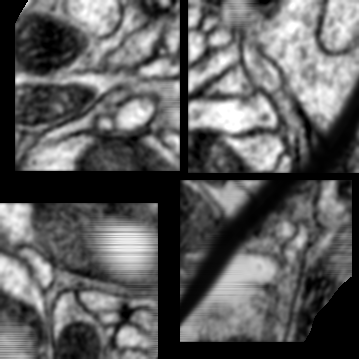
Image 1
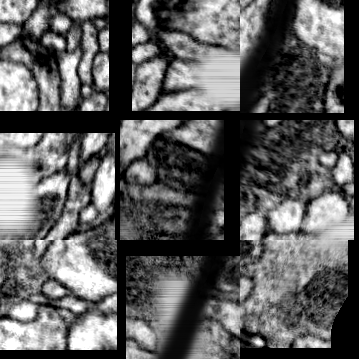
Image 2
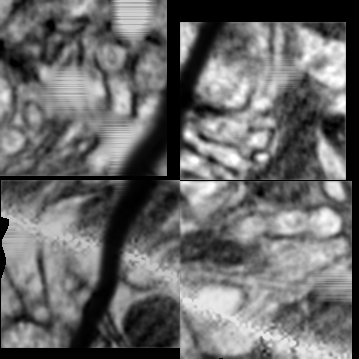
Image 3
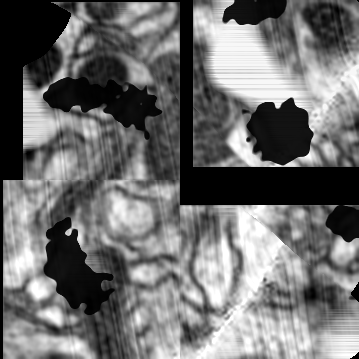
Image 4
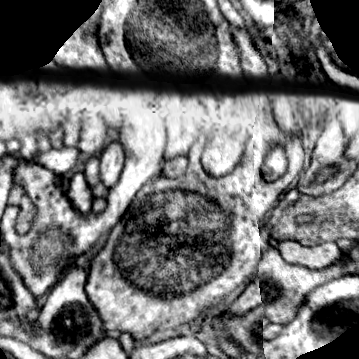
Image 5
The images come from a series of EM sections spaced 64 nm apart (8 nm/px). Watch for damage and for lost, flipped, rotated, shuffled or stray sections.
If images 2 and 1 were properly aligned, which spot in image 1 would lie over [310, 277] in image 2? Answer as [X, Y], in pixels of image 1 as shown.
[230, 336]

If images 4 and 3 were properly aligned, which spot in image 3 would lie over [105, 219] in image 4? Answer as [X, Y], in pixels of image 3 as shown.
[223, 206]

